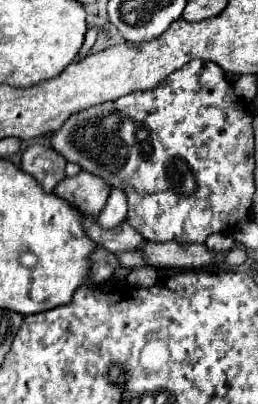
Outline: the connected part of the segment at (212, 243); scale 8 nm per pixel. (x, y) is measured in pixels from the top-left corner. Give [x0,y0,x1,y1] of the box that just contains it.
[204,233,234,253]

